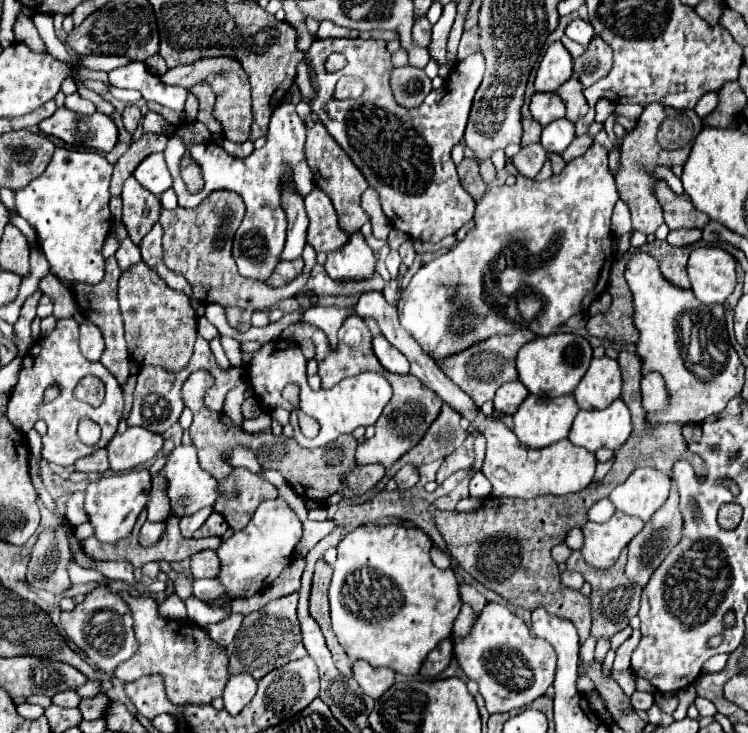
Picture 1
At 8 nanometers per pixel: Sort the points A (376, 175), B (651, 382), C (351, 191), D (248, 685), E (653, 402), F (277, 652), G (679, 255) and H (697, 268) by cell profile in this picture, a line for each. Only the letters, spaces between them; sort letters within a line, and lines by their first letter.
A
B E
C
D
F
G
H

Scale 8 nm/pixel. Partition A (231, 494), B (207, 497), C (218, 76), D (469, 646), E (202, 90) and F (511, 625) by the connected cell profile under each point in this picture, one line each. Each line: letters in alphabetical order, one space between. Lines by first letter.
A
B
C
D F
E

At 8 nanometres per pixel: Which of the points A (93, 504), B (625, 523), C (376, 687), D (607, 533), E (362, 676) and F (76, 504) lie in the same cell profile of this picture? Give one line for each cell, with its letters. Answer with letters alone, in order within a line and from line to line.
A
B D
C E
F

